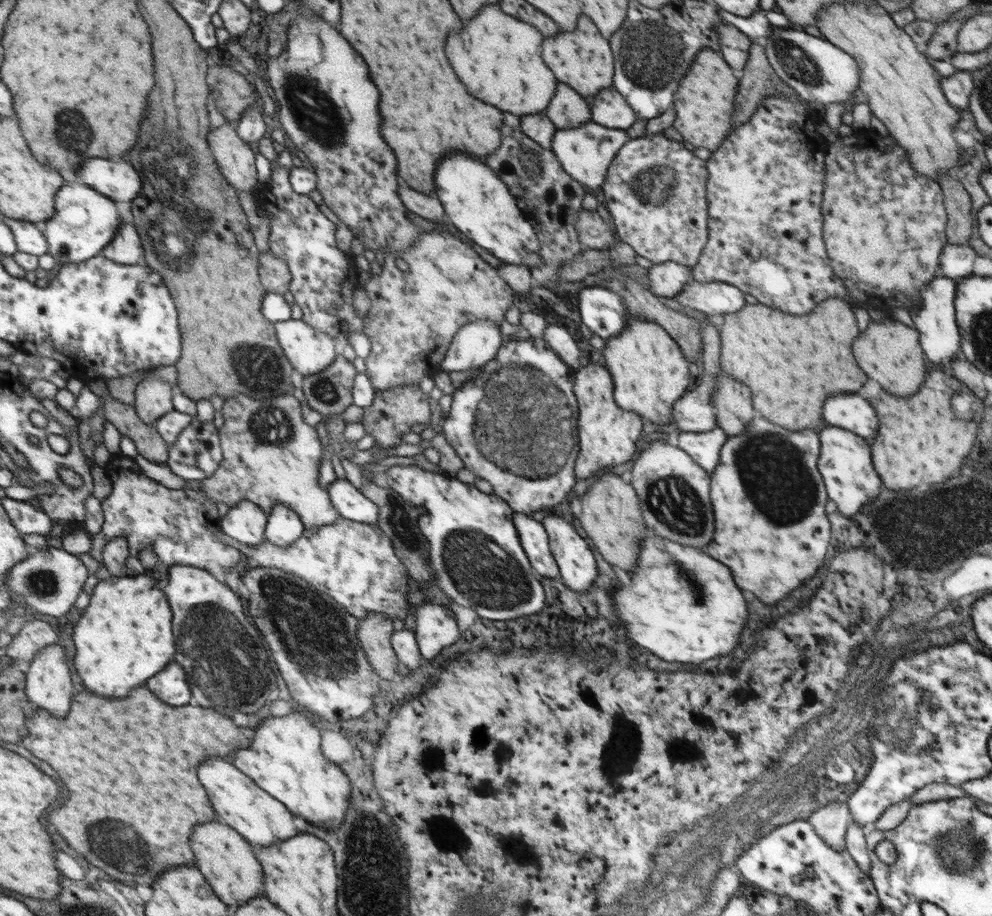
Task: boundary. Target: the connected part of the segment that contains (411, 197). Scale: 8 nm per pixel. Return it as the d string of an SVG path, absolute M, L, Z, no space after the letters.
M402 180L398 181L397 196L407 211L431 222L447 223L441 203L433 195L426 195L409 188Z

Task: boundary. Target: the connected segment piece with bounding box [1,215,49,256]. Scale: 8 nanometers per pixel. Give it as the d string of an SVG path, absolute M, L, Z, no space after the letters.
M4 215L1 216L1 220L11 227L19 251L35 256L43 256L49 252L49 243L42 226L23 222L23 220L13 220L13 218L7 218Z

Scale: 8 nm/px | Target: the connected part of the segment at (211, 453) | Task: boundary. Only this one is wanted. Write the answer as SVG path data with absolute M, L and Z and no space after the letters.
M194 416L179 438L170 445L172 472L185 480L210 479L224 459L220 431L213 421Z

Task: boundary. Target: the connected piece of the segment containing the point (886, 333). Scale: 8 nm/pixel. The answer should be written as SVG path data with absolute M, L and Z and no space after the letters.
M893 320L867 324L867 328L863 330L863 336L855 340L855 360L863 360L859 362L859 368L863 368L863 372L867 372L867 376L873 378L883 390L895 396L909 396L917 392L925 376L923 352L917 344L917 332Z

